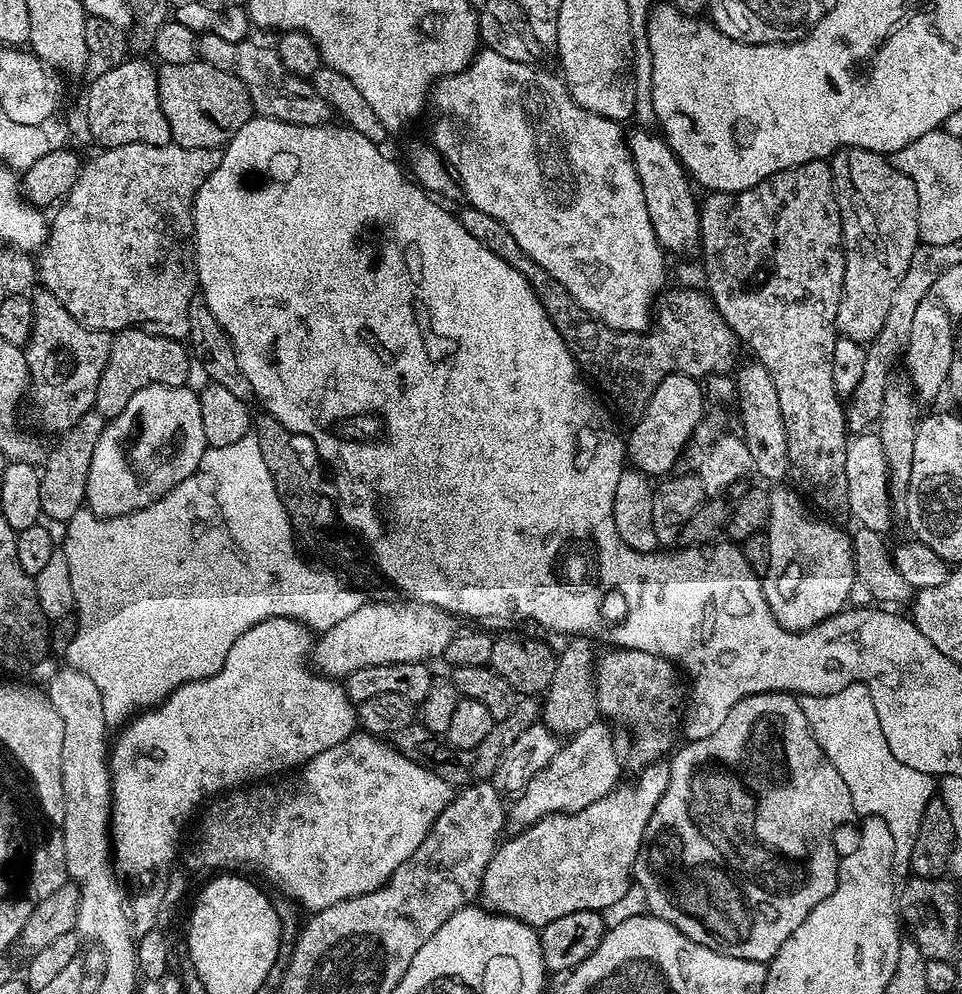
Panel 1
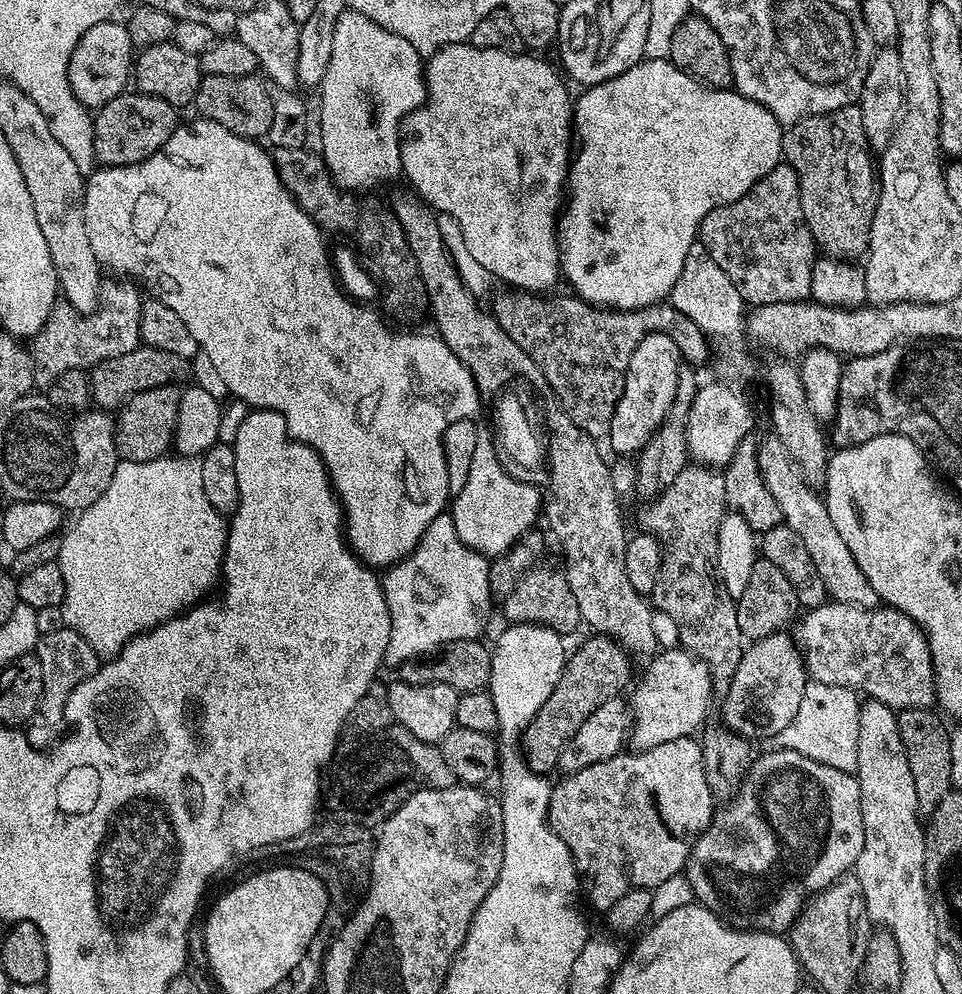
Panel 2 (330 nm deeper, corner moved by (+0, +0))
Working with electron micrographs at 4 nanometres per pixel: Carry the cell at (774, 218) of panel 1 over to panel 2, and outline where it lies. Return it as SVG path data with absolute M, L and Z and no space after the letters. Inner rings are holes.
M781 162L774 166L774 170L763 176L749 192L742 194L742 198L710 210L700 223L698 240L710 258L722 266L722 271L730 277L730 282L734 282L738 294L749 305L794 302L811 297L810 274L818 259L818 245L802 214L798 174L789 164Z

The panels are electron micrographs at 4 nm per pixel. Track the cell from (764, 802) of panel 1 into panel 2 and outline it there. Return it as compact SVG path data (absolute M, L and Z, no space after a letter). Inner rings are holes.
M789 748L771 751L753 759L739 792L715 809L710 826L693 840L686 875L693 897L725 924L745 932L784 934L812 897L855 869L864 831L860 784L853 773L834 770Z

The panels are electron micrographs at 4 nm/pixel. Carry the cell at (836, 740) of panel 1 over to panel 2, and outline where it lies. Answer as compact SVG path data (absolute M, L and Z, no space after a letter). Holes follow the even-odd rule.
M812 680L804 687L802 706L798 706L798 714L794 714L786 730L774 737L775 747L789 748L798 754L806 754L806 758L814 758L814 762L834 766L834 770L855 773L858 762L858 714L861 703L861 697L850 688Z

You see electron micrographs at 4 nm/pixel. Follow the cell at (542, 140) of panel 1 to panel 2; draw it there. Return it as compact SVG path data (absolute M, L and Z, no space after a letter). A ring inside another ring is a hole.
M470 42L438 48L426 60L424 83L428 86L428 95L424 103L404 119L402 125L404 137L400 146L400 166L403 179L406 178L412 183L409 184L411 191L426 201L437 213L450 214L450 218L455 218L458 226L462 226L462 238L466 238L470 258L475 258L480 265L486 266L486 270L497 281L505 280L508 283L505 285L513 289L540 294L545 290L555 289L552 287L555 286L556 279L559 281L562 276L558 213L562 208L562 197L565 195L568 183L568 166L574 152L574 100L571 95L568 97L568 88L564 85L565 77L559 71L556 73L546 61L539 60L536 56L539 55L475 48Z

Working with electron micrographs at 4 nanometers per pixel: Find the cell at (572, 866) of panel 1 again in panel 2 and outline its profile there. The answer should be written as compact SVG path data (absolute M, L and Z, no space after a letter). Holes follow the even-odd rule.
M692 736L674 738L674 742L662 742L662 746L654 746L645 752L633 751L631 755L611 756L609 760L594 762L594 766L586 766L586 770L578 770L565 775L564 781L553 787L550 798L550 810L548 811L550 826L554 830L554 834L558 834L558 838L562 838L562 842L566 842L572 855L572 861L576 863L576 875L580 878L583 895L588 895L589 902L600 911L600 914L607 913L608 908L614 906L614 902L618 902L618 898L622 898L622 894L626 894L630 890L635 888L654 889L662 886L662 882L666 882L666 878L681 875L688 862L688 849L691 848L693 840L701 832L707 830L714 815L714 797L706 780L704 750L699 739Z

